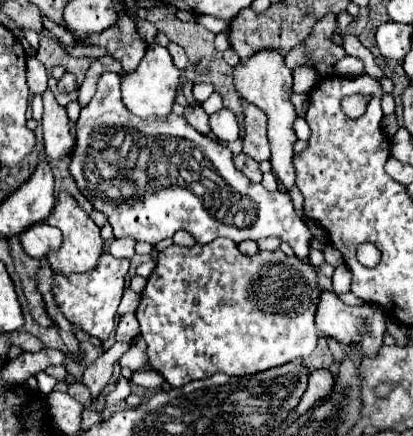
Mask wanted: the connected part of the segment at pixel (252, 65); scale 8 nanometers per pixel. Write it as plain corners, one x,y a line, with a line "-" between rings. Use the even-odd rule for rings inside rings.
266,49
266,51
256,51
250,59
242,59
234,67
234,89
246,101
258,105
268,115
268,141
272,147
272,157
270,157
272,171
282,181
284,187
294,187
296,171
292,165
292,157
294,157
292,143
296,141
296,135
292,131
292,123
296,119
296,111
294,111
294,105
290,103
292,71
286,67
284,55
280,55
274,49

